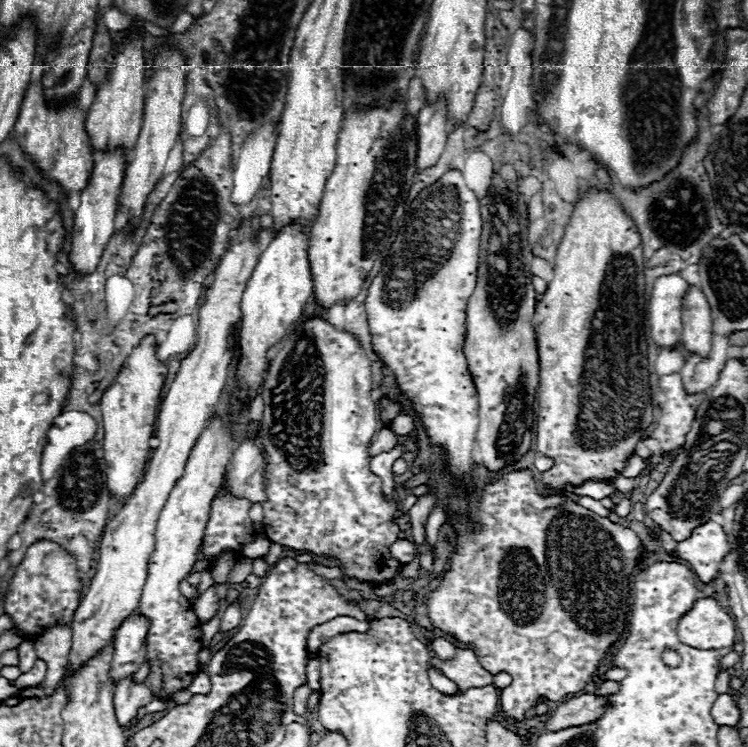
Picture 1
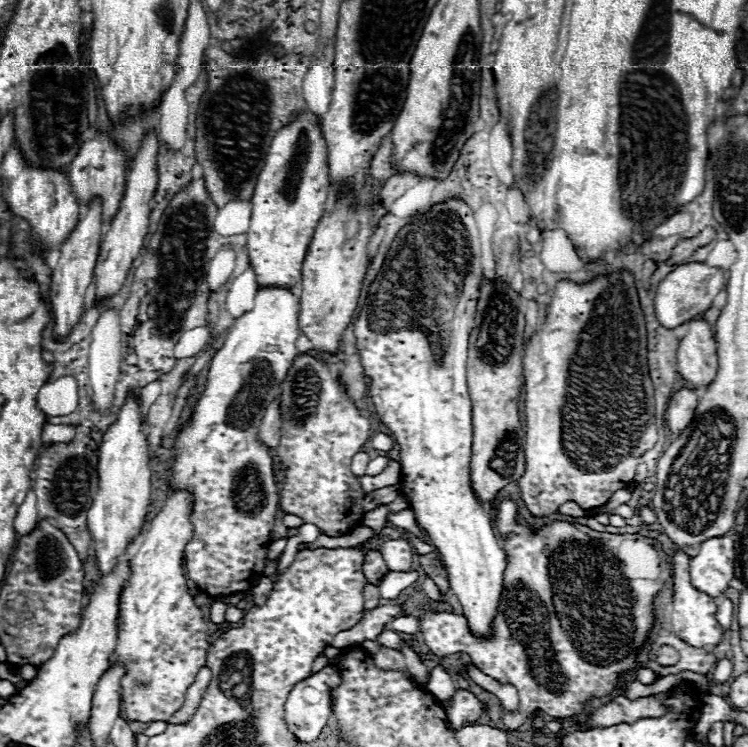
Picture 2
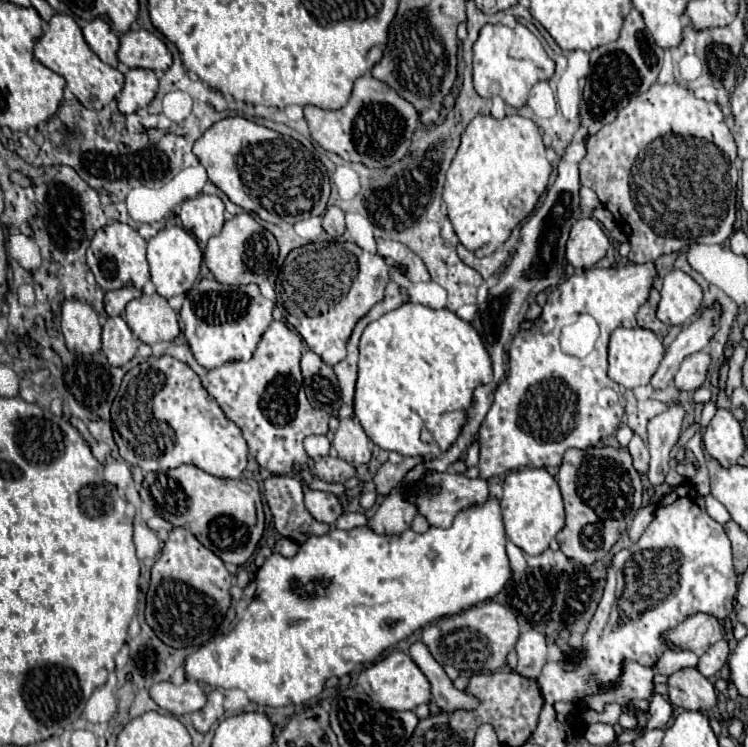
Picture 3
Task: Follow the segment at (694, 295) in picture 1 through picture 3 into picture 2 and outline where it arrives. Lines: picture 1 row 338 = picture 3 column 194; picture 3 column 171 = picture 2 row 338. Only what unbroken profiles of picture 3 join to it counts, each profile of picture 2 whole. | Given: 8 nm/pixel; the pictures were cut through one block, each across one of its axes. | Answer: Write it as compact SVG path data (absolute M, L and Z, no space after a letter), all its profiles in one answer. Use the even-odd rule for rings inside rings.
M700 318L692 320L688 334L680 340L676 366L688 388L710 386L718 374L718 356L712 328Z

